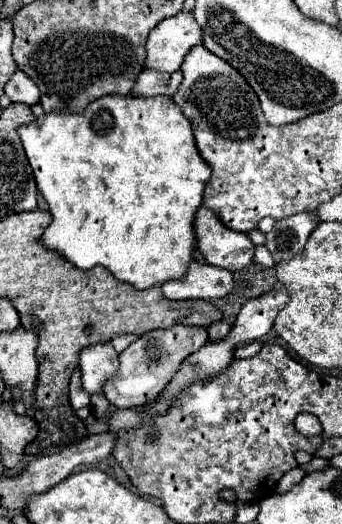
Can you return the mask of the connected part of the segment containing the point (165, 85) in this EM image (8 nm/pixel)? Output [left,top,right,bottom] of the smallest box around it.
[130,69,182,97]

